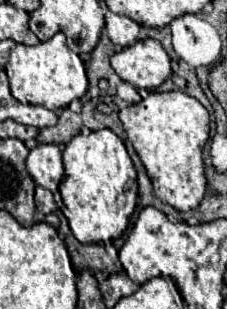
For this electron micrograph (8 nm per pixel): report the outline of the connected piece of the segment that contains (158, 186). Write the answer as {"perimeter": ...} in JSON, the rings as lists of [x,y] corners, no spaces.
{"perimeter":[[[150,92],[142,102],[120,110],[120,120],[128,142],[138,152],[152,180],[154,194],[176,210],[194,210],[206,190],[202,148],[210,136],[210,114],[192,96],[172,92]]]}

